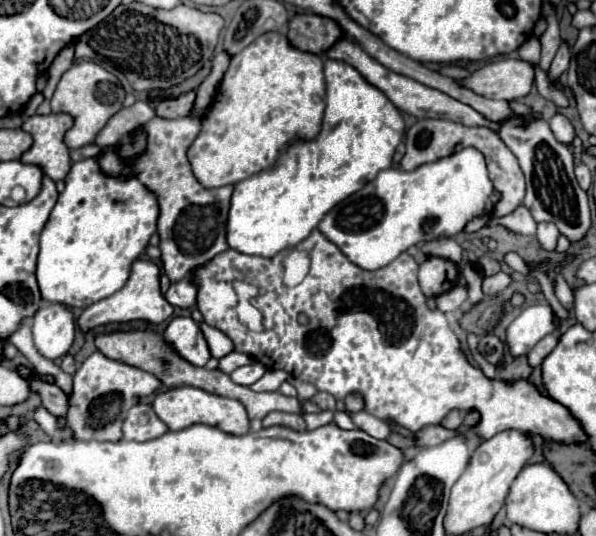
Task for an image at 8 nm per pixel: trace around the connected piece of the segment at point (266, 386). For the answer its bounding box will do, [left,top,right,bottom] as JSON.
[250,371,282,391]

